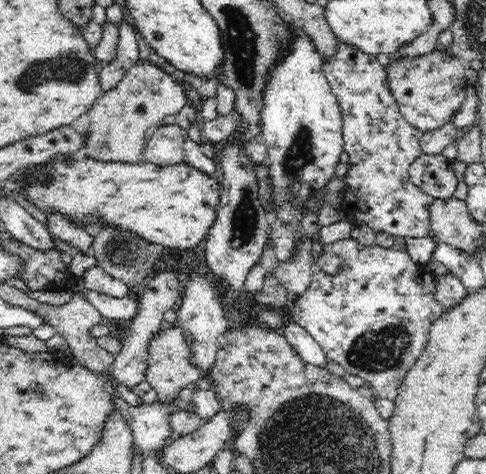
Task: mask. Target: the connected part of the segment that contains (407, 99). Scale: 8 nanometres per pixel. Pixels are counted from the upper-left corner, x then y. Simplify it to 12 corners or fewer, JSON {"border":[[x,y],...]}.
{"border":[[450,52],[390,60],[384,87],[408,125],[435,131],[465,97]]}

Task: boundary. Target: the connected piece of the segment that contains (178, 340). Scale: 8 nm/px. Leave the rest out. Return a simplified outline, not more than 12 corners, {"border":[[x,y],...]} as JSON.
{"border":[[178,325],[149,345],[144,380],[176,405],[204,375]]}

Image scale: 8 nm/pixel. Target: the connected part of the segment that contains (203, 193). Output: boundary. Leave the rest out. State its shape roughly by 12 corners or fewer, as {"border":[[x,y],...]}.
{"border":[[78,157],[24,198],[172,252],[215,223],[221,184],[185,162]]}

